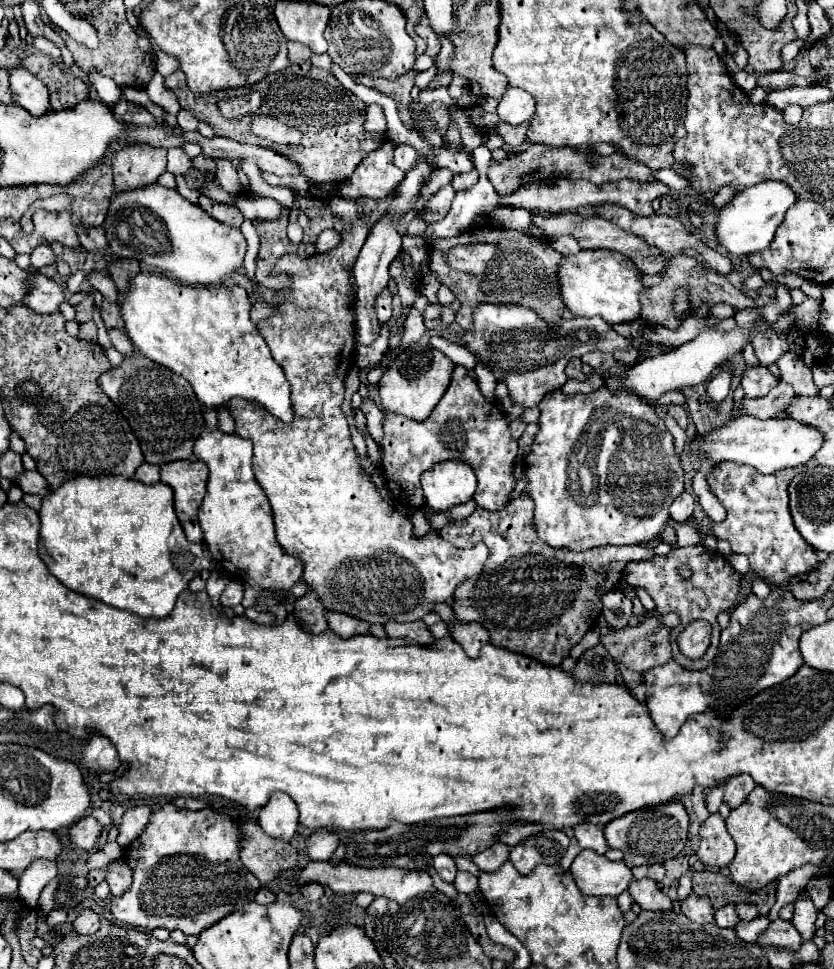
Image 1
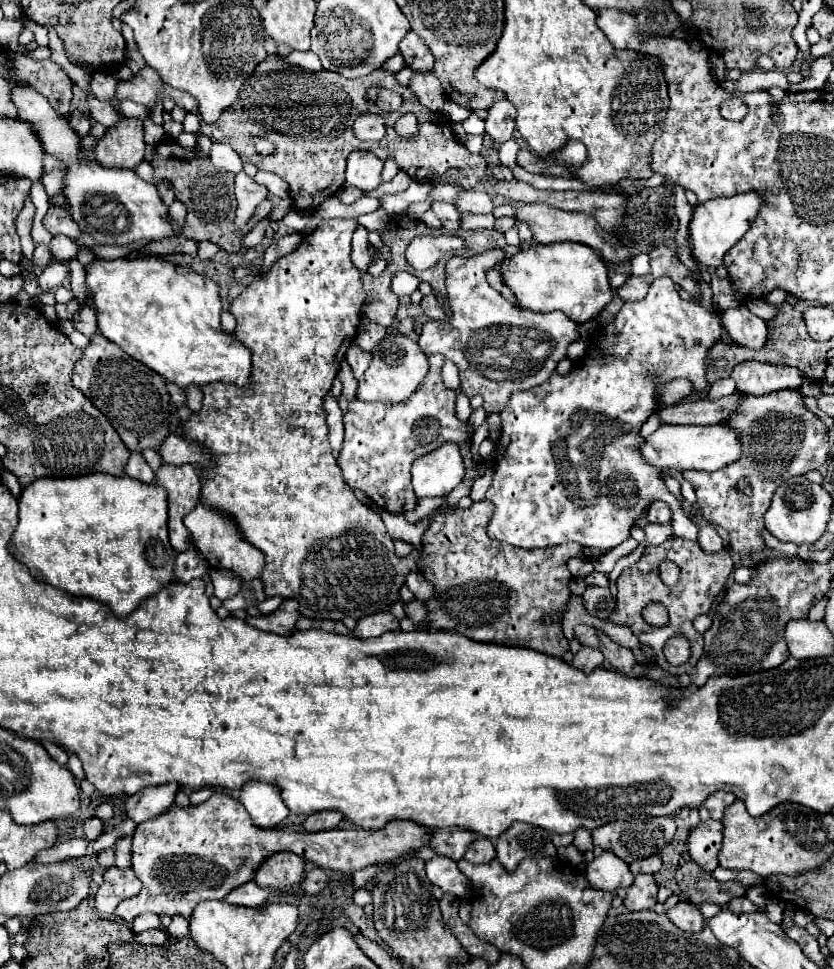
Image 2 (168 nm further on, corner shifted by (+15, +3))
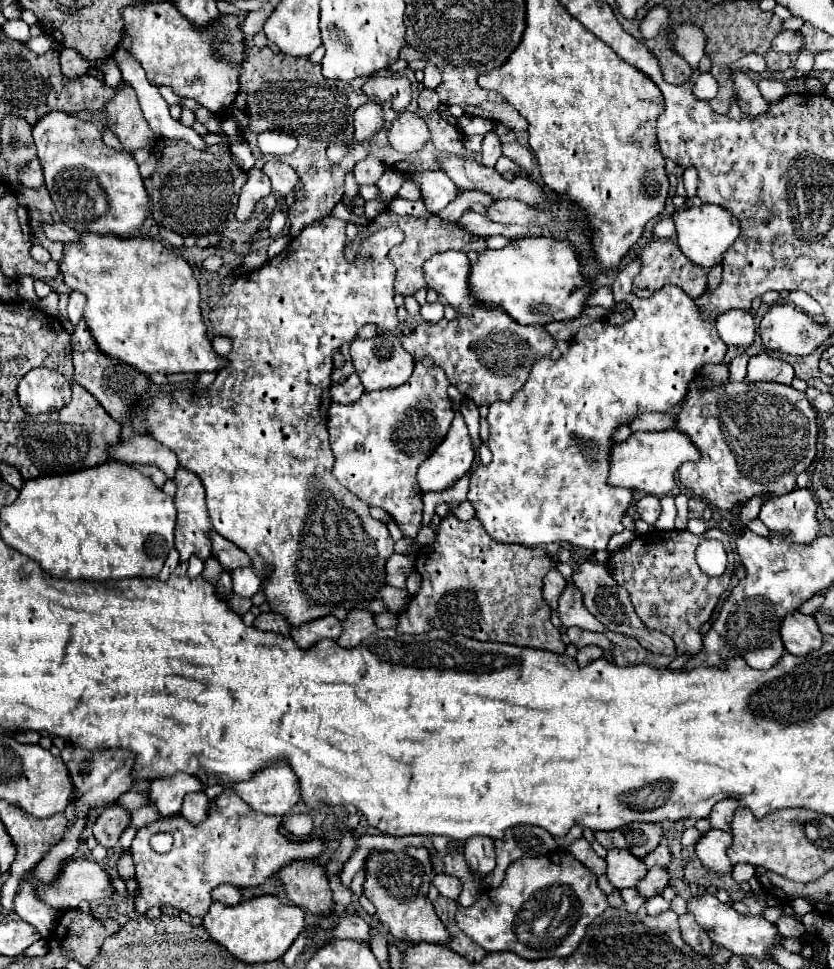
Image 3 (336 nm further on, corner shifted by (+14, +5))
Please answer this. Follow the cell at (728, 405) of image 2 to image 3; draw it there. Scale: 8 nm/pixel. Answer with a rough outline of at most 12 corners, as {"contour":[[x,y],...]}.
{"contour":[[646,413],[630,423],[632,431],[666,431],[670,413]]}

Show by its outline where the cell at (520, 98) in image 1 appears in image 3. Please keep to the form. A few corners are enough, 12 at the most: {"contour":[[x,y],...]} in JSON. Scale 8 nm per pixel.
{"contour":[[498,133],[482,141],[482,165],[494,167],[502,155]]}

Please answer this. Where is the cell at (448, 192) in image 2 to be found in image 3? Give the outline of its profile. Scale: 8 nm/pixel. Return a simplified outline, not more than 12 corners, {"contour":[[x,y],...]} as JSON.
{"contour":[[406,180],[398,196],[415,201],[421,192],[413,182]]}

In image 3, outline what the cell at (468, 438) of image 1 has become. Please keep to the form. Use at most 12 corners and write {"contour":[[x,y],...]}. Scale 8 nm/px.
{"contour":[[426,357],[406,385],[332,403],[332,475],[412,539],[416,469],[454,417]]}

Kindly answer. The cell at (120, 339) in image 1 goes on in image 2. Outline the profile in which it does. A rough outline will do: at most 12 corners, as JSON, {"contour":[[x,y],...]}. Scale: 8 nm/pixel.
{"contour":[[89,305],[73,315],[77,331],[91,337],[97,333],[95,311]]}

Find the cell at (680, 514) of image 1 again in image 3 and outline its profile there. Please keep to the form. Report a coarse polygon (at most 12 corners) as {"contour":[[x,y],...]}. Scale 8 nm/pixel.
{"contour":[[654,495],[636,503],[640,519],[654,525],[662,509]]}

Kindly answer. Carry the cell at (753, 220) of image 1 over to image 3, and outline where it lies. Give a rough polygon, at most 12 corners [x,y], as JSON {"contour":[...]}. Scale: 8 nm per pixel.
{"contour":[[720,205],[680,209],[678,247],[704,269],[740,235]]}

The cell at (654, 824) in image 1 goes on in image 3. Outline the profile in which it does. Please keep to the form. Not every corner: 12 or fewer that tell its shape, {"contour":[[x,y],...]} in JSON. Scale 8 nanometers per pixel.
{"contour":[[630,823],[596,831],[608,851],[618,847],[644,857],[660,845],[660,823]]}

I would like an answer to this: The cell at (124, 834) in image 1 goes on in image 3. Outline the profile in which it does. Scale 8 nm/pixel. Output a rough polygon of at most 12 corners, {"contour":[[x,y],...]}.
{"contour":[[194,775],[150,781],[148,803],[160,817],[178,815],[182,797],[200,791]]}

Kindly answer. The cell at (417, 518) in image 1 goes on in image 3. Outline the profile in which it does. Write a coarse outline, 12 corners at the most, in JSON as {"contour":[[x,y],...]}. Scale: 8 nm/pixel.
{"contour":[[404,553],[390,555],[386,581],[392,587],[406,587],[412,573],[412,559]]}

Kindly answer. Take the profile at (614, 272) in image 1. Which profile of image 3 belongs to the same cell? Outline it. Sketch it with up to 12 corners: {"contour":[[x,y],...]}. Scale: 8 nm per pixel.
{"contour":[[532,235],[480,253],[470,289],[516,323],[580,317],[572,243]]}

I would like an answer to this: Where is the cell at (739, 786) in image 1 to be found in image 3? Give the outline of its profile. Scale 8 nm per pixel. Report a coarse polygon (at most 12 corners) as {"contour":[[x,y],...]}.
{"contour":[[722,799],[712,807],[714,829],[730,831],[738,799]]}

